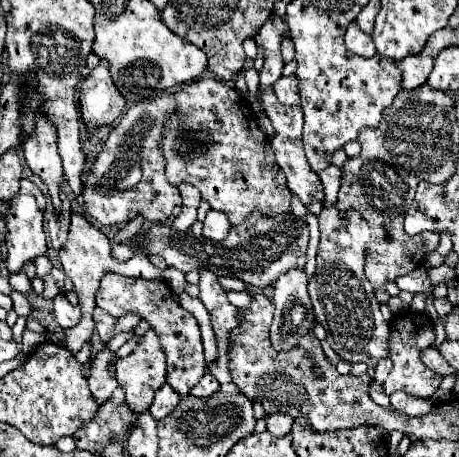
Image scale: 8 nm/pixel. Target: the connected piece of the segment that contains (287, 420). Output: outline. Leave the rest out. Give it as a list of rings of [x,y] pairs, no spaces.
[[[273,413],[269,415],[267,419],[267,431],[275,437],[283,437],[291,431],[291,425],[293,425],[293,417],[291,415],[283,415],[283,413]]]

